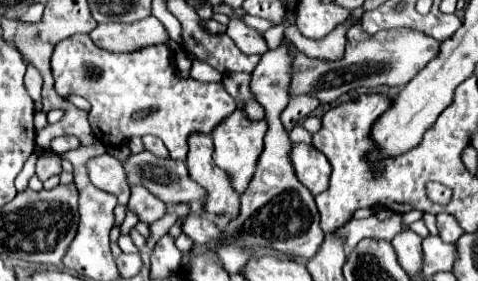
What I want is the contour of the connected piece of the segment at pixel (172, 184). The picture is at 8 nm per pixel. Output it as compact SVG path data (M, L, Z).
M141 151L137 155L129 155L127 159L123 159L121 165L125 169L125 175L127 175L127 183L129 185L143 185L143 187L147 187L153 195L157 195L167 205L173 205L173 203L189 203L193 199L197 199L197 201L205 199L203 187L199 187L195 181L189 179L189 173L187 173L187 167L185 167L183 161L157 159L149 151Z

